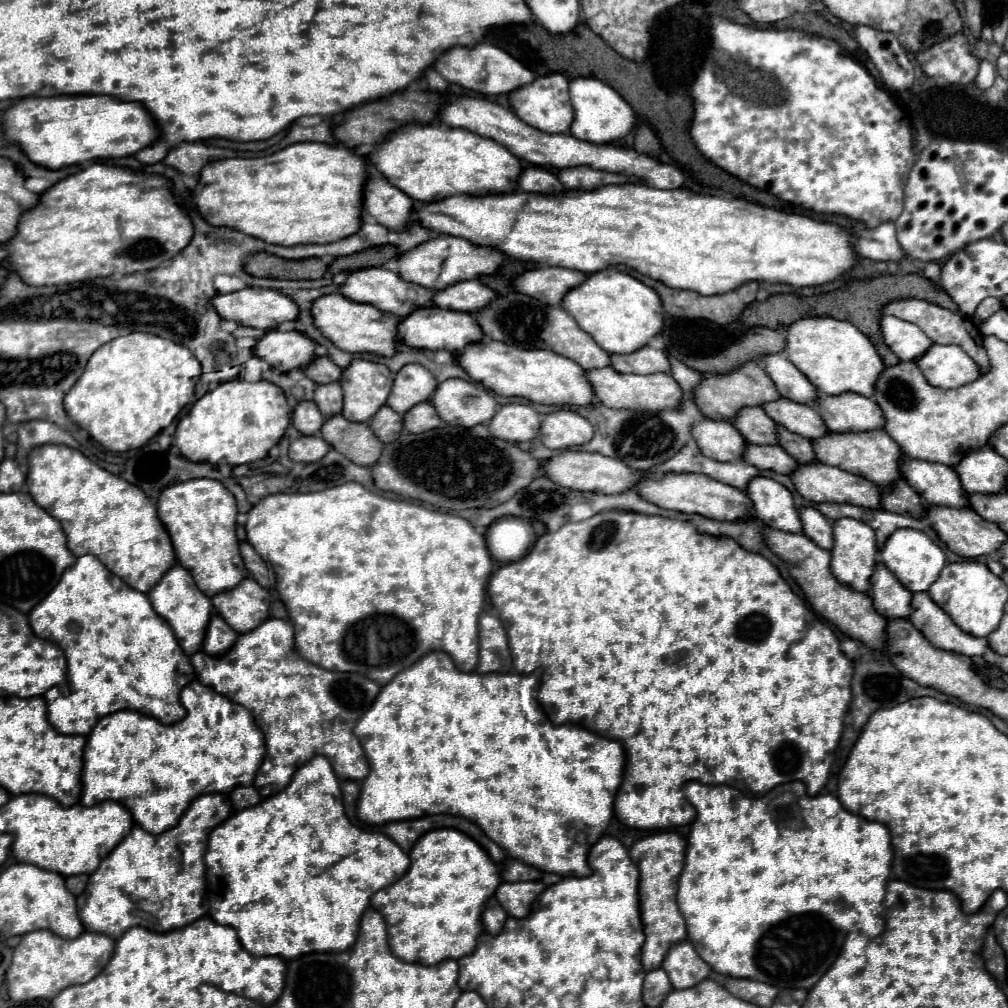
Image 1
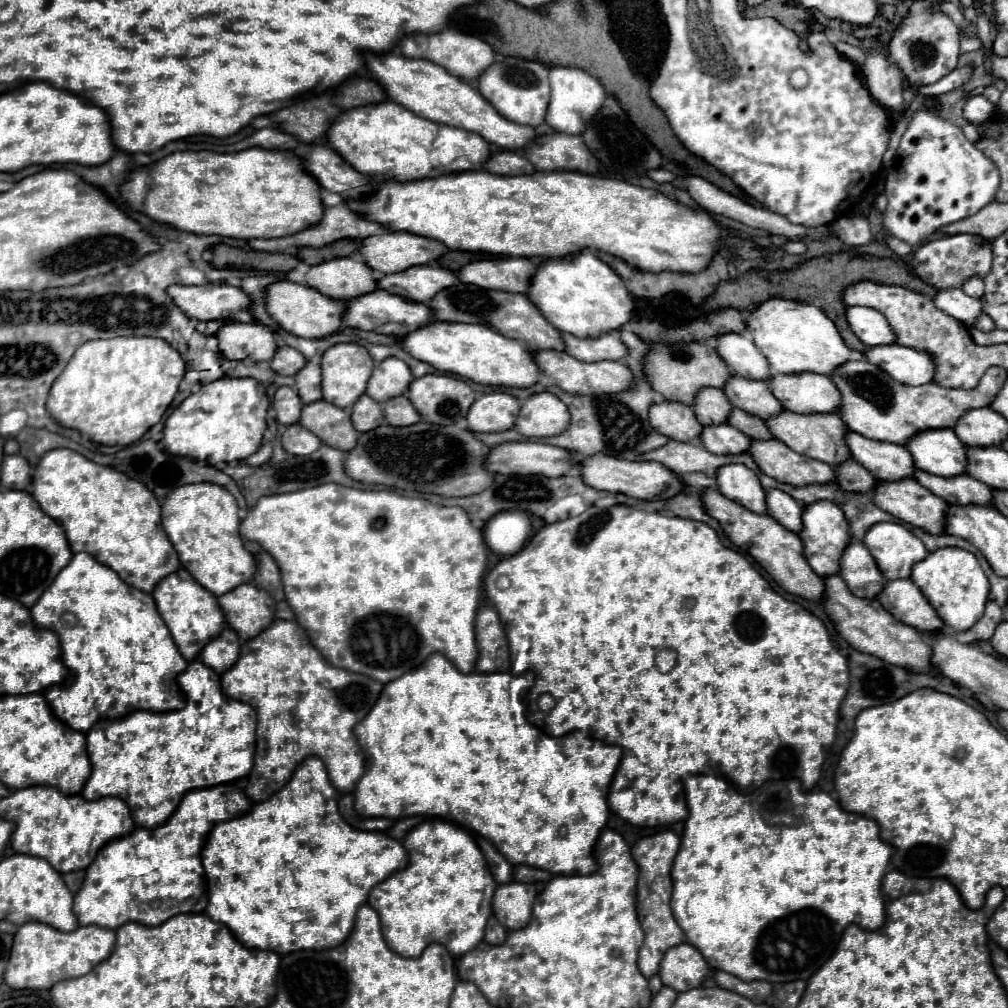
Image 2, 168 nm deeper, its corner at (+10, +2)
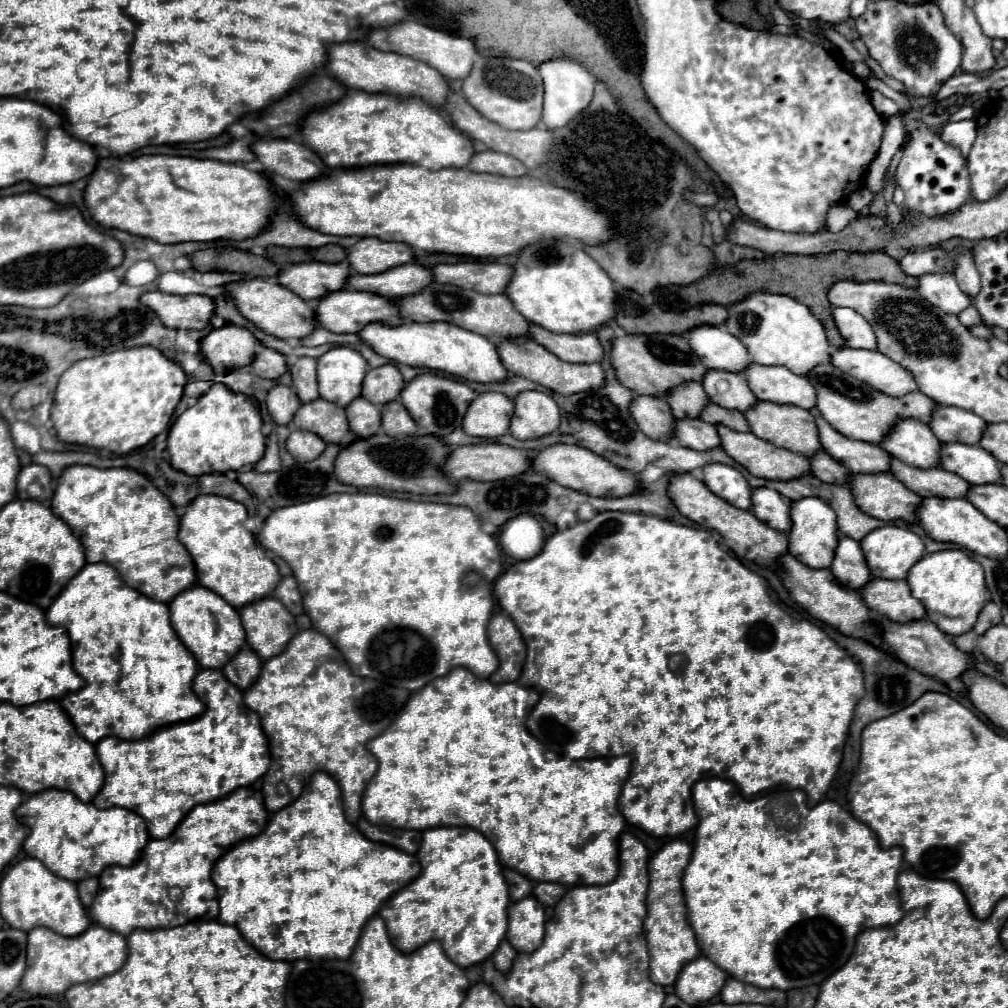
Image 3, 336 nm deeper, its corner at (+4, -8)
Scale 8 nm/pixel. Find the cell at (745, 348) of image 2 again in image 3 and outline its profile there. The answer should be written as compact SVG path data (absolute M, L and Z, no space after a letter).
M722 324L694 326L686 332L686 340L706 368L744 372L744 368L750 364L744 344L736 340L736 336L732 336Z

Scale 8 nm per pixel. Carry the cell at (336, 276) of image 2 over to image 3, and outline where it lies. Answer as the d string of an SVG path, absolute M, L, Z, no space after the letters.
M300 262L282 268L276 280L298 294L302 300L316 300L328 292L342 290L350 276L348 262L326 264L326 262Z

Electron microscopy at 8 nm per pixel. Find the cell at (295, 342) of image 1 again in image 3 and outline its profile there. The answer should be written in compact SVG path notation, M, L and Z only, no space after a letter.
M228 324L214 328L200 342L200 354L214 368L214 372L228 372L242 368L254 358L256 338L240 326Z

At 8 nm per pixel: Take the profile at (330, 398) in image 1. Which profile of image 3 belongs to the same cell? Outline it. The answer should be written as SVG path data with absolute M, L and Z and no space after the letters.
M298 358L290 366L290 374L294 380L296 394L302 402L312 402L320 396L318 386L316 386L316 360L314 358Z

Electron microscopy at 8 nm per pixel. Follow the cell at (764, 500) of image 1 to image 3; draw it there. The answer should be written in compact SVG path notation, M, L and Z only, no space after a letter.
M716 462L706 464L702 466L702 480L710 492L724 498L732 506L742 508L742 510L750 508L752 504L750 486L736 468L726 466L726 464L716 464Z

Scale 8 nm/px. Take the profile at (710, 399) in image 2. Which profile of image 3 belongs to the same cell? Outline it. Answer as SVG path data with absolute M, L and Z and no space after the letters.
M684 382L668 390L666 402L676 418L698 418L710 400L700 382Z

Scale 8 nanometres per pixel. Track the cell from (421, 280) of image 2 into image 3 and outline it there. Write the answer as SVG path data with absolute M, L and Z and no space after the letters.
M412 262L390 268L380 274L350 274L346 280L346 288L374 292L384 298L396 298L420 292L430 282L432 282L430 270Z

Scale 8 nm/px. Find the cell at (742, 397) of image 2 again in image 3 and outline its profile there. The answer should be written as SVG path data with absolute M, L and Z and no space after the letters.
M706 370L704 378L702 378L702 386L704 386L704 392L710 398L710 402L714 402L722 408L746 412L756 402L756 396L748 388L746 378L738 372Z

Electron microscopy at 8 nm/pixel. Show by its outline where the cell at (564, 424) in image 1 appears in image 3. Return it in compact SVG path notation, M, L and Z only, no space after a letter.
M538 390L520 392L514 398L510 434L518 440L530 440L550 434L560 424L560 410L552 396Z

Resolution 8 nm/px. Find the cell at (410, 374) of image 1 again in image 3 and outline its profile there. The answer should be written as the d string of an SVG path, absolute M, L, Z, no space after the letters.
M384 364L366 372L362 382L362 396L372 404L384 406L398 398L400 388L404 388L404 378L394 364Z

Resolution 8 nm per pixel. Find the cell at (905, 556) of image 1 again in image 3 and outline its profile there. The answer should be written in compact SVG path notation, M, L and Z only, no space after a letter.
M896 524L872 530L860 540L860 548L866 556L870 574L886 580L906 578L908 568L924 556L924 542L920 536Z

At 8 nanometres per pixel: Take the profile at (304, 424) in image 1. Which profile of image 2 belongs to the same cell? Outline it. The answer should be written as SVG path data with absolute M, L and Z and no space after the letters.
M288 386L278 388L274 396L274 408L278 412L278 422L284 426L298 424L298 418L302 416L302 400L298 398L298 392Z

